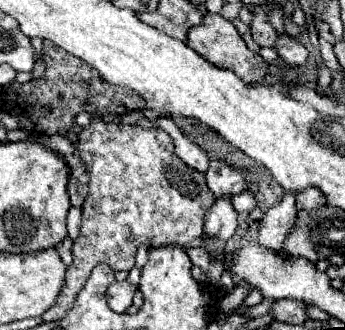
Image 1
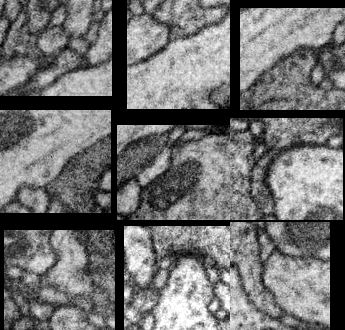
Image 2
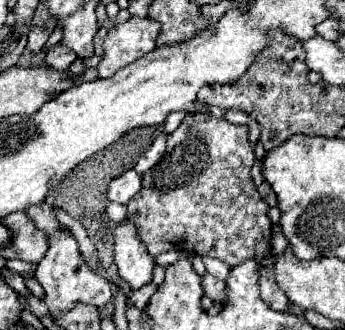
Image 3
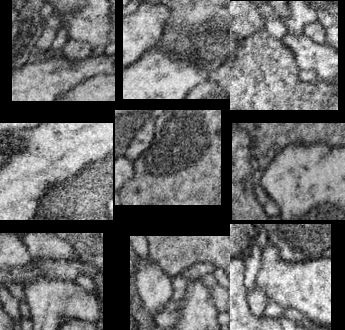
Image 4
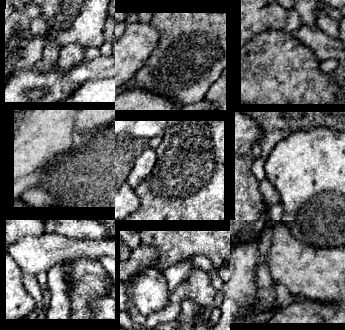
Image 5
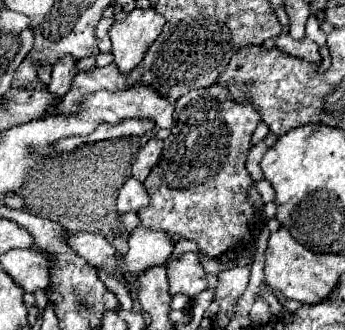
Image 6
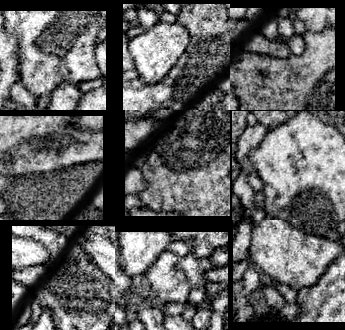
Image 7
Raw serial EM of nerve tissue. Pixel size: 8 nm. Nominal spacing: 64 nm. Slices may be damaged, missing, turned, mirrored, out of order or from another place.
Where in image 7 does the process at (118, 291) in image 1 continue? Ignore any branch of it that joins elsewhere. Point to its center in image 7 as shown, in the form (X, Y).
(170, 283)

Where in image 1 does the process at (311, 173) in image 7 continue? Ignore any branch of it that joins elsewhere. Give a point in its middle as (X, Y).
(14, 197)

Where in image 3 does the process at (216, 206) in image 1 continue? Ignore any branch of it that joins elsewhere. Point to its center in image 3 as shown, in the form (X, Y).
(135, 267)

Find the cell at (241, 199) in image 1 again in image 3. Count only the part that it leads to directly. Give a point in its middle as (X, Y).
(117, 213)

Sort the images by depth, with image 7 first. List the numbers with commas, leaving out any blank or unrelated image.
7, 6, 5, 4, 3, 2, 1

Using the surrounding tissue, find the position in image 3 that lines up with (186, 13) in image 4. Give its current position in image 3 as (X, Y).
(178, 25)

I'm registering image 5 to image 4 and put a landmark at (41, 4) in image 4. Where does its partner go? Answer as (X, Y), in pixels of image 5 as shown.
(33, 6)

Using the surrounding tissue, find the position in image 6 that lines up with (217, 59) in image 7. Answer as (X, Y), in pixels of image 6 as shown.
(193, 43)

